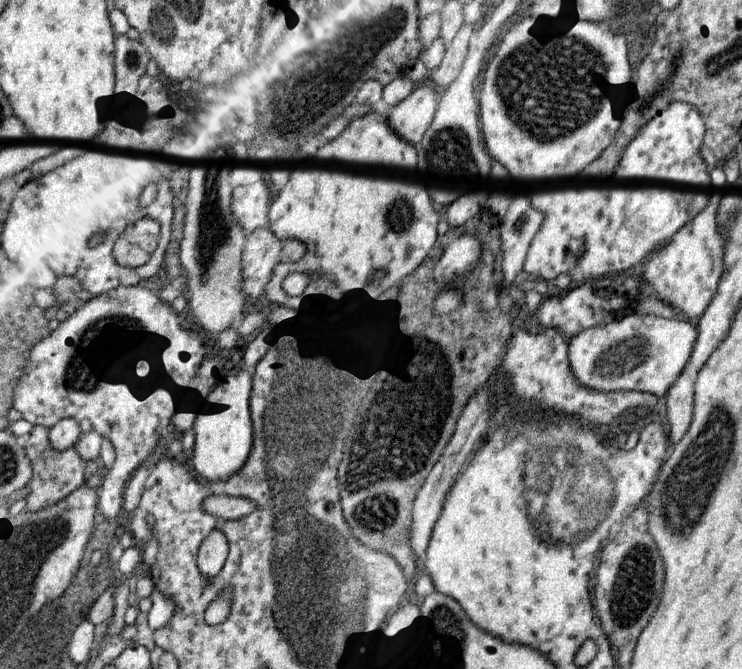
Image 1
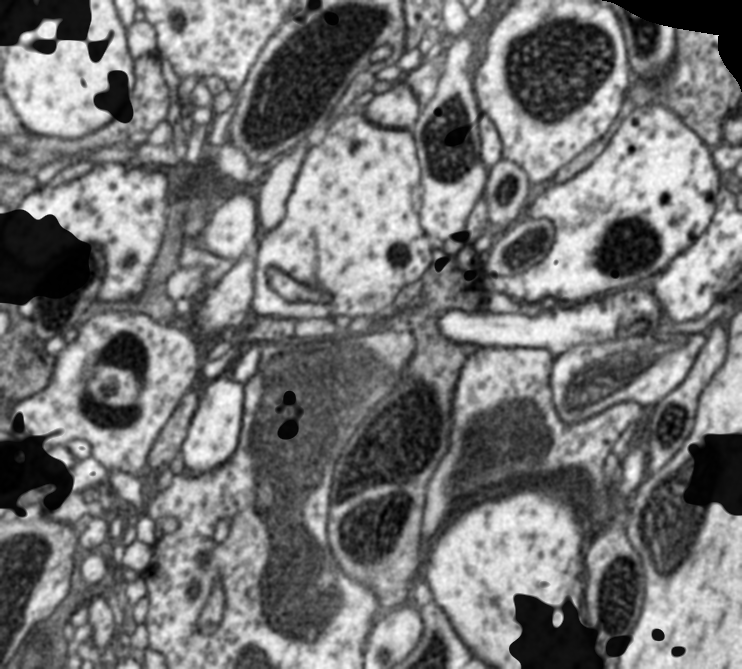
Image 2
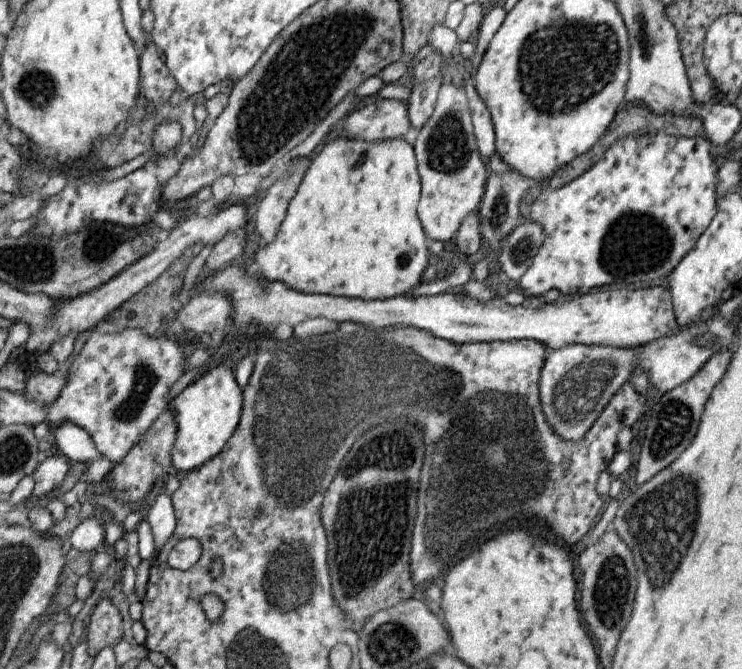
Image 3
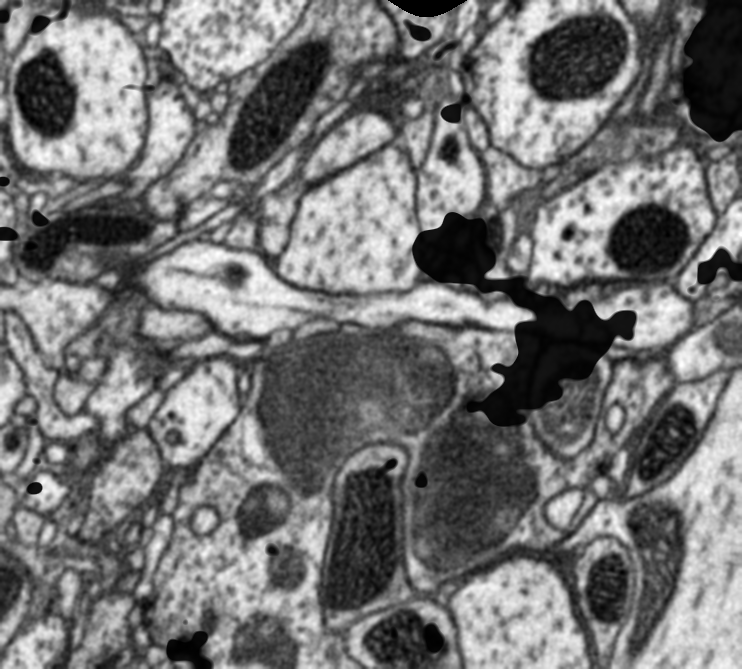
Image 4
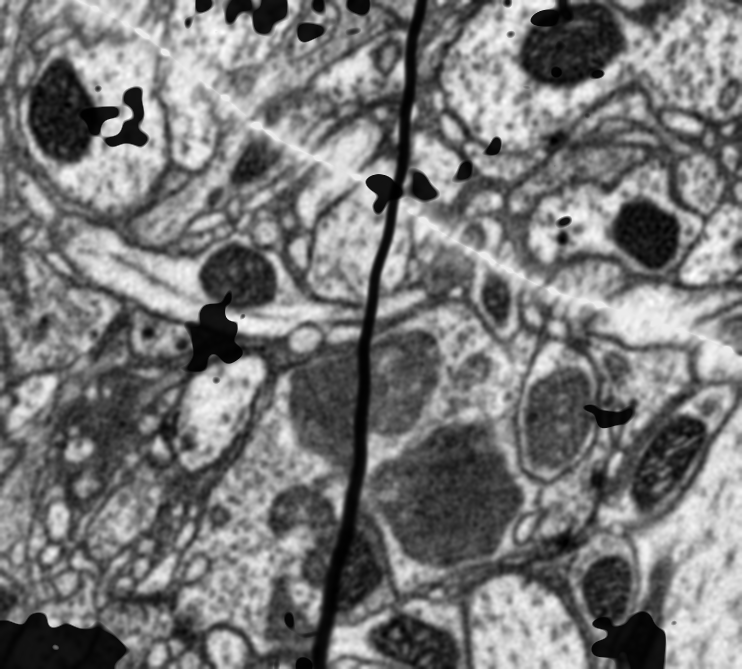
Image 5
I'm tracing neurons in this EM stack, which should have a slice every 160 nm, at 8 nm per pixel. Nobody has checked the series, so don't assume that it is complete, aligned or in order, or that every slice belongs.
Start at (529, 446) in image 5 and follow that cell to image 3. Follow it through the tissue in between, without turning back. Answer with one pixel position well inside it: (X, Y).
(575, 382)

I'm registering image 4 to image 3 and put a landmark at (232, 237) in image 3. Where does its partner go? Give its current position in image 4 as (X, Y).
(232, 237)

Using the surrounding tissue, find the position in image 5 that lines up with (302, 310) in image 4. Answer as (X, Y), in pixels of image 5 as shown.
(323, 316)

